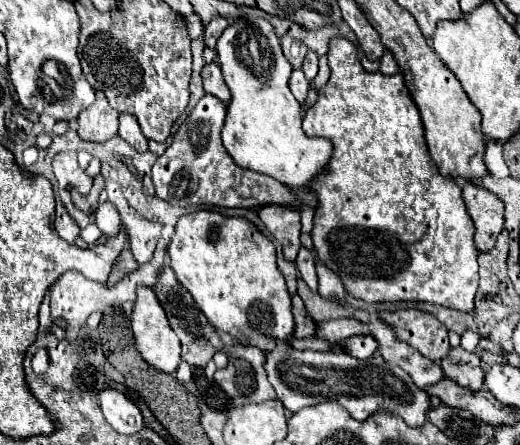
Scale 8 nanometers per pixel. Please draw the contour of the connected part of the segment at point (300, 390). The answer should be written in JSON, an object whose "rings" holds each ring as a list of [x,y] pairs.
{"rings":[[[281,342],[277,350],[271,350],[265,356],[267,378],[277,392],[277,398],[289,412],[299,412],[301,408],[325,400],[337,400],[357,420],[365,420],[371,414],[385,410],[387,414],[401,416],[413,428],[427,422],[427,412],[431,408],[429,394],[423,388],[415,386],[405,370],[385,362],[379,352],[369,360],[357,360],[347,352],[299,352],[289,348],[289,342]]]}

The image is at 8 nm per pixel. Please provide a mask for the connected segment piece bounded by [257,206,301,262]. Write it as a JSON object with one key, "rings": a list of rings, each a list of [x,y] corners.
{"rings":[[[263,206],[259,208],[257,216],[267,226],[267,230],[281,242],[285,258],[293,262],[297,258],[297,250],[301,248],[299,212],[289,210],[289,206]]]}

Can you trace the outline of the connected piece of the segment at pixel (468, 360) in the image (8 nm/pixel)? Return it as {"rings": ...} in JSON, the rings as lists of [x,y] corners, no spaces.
{"rings":[[[451,348],[449,354],[441,360],[441,368],[445,378],[465,386],[469,390],[479,390],[483,386],[483,368],[481,360],[475,352],[467,352],[463,348]]]}

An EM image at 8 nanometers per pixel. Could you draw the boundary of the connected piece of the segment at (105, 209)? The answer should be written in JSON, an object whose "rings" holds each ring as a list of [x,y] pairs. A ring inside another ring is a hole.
{"rings":[[[105,202],[105,204],[99,204],[99,208],[95,210],[95,224],[99,226],[99,230],[105,234],[105,236],[113,236],[119,232],[121,228],[121,216],[117,212],[117,208],[111,204],[111,202]]]}

